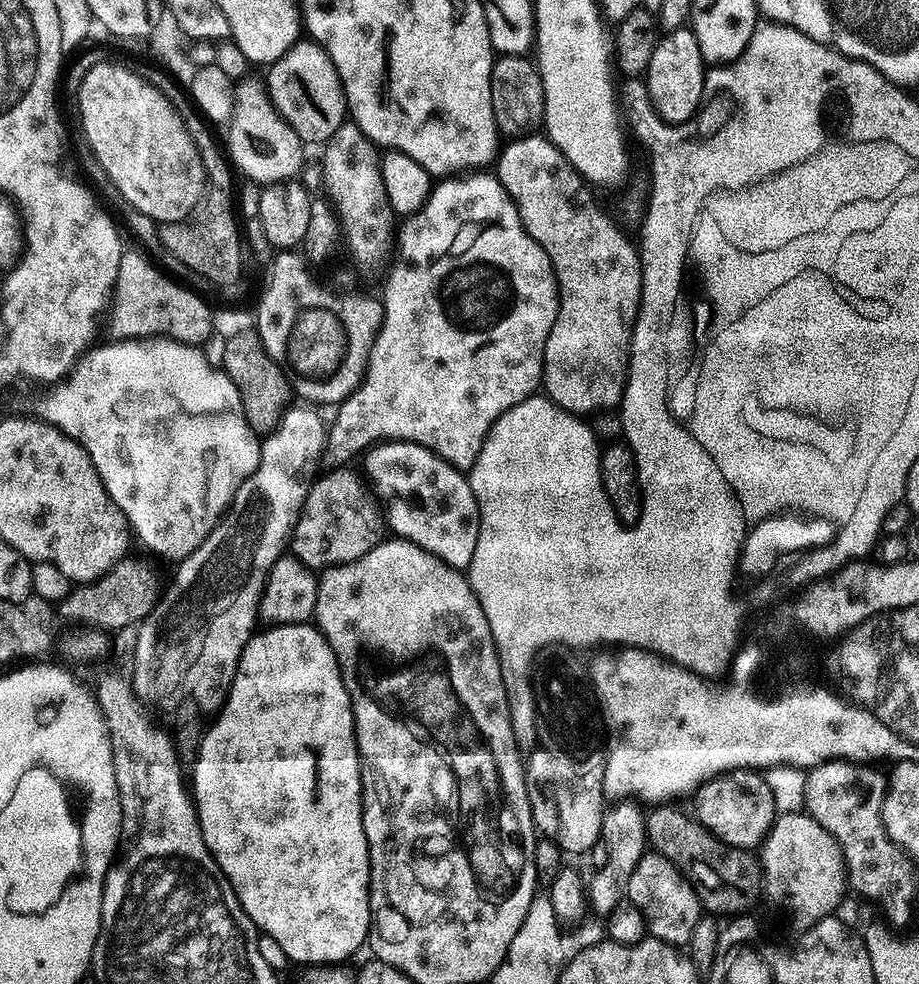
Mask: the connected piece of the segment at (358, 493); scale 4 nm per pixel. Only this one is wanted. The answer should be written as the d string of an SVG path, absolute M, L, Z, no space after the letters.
M348 466L334 468L325 471L325 476L317 475L311 481L304 508L292 531L291 555L297 556L306 567L313 570L323 570L334 564L362 558L362 554L374 550L374 546L380 544L380 531L385 531L386 520L382 515L381 501L374 494L372 497L365 477L360 477L350 469Z

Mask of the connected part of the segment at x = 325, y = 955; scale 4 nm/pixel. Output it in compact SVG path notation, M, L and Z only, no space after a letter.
M278 624L275 626L265 627L263 630L257 631L249 640L248 644L242 650L240 661L236 667L234 674L234 682L228 691L228 699L224 702L224 707L220 709L216 720L213 724L207 725L206 731L201 738L200 753L197 755L195 767L191 769L190 775L190 792L194 797L196 805L196 817L200 819L200 829L202 830L202 838L206 842L208 849L212 851L212 857L218 862L218 866L222 870L222 874L226 874L226 878L230 882L230 886L234 890L234 894L238 898L238 902L242 906L242 910L246 910L248 917L256 924L257 929L263 935L274 938L274 942L278 942L278 946L282 946L282 950L286 950L289 961L293 965L302 964L301 966L309 966L316 964L342 964L351 961L351 956L361 947L365 947L368 939L368 927L372 925L372 897L370 895L370 885L372 883L372 875L370 874L370 858L368 857L368 843L366 842L366 834L362 826L362 802L360 801L360 751L356 748L356 723L354 722L354 714L352 713L352 703L350 702L350 694L344 685L344 679L340 673L340 667L336 661L334 650L326 642L326 638L321 634L320 629L307 624Z

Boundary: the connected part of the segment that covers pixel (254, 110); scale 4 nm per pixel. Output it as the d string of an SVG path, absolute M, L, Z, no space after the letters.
M241 79L233 91L231 120L235 128L232 137L226 140L226 155L229 161L239 161L234 167L235 171L245 172L249 181L256 181L261 186L287 182L297 175L296 171L304 164L305 145L298 134L294 134L292 127L280 117L280 111L273 106L265 81L248 79Z

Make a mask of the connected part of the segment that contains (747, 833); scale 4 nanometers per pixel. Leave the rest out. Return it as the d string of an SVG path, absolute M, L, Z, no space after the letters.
M737 770L709 780L696 795L695 819L729 848L759 849L778 815L768 781L756 770Z

